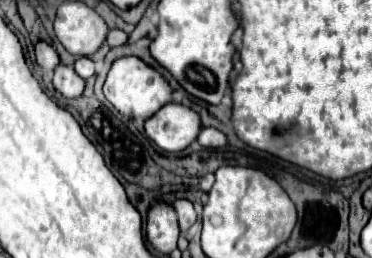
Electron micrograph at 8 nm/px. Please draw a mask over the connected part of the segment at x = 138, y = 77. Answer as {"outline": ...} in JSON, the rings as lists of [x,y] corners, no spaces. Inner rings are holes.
{"outline":[[[122,56],[122,58],[114,60],[110,66],[110,72],[106,76],[106,82],[104,82],[106,100],[128,118],[144,118],[144,120],[150,118],[170,100],[170,94],[172,94],[172,90],[170,90],[168,82],[162,78],[162,74],[156,72],[154,68],[150,68],[148,64],[144,64],[136,56]]]}

